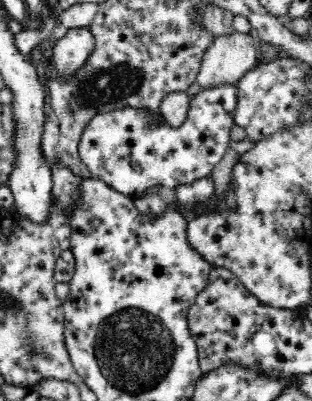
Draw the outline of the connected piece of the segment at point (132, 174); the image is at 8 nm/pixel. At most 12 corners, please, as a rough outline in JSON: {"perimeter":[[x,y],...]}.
{"perimeter":[[238,83],[201,88],[178,126],[99,112],[77,152],[130,198],[209,175],[231,147]]}

